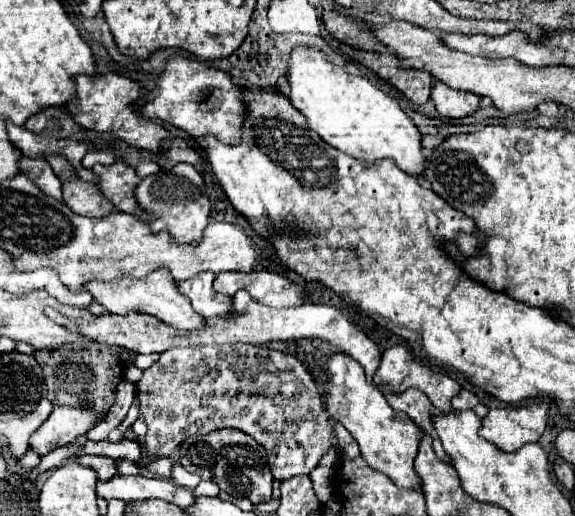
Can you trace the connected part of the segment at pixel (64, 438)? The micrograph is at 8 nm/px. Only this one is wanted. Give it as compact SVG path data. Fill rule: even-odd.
M57 405L49 419L31 435L29 445L39 455L47 455L57 447L75 441L77 435L89 433L97 425L97 419L99 417L85 407Z

